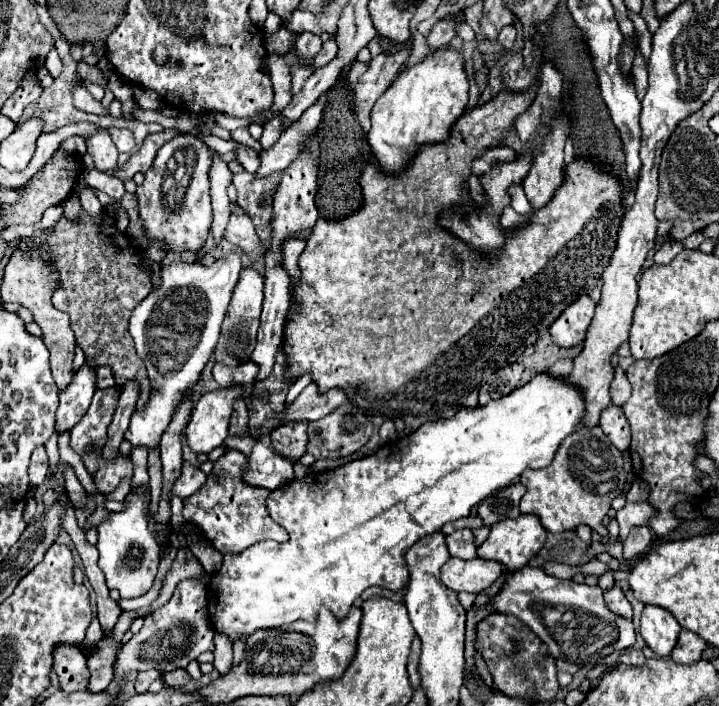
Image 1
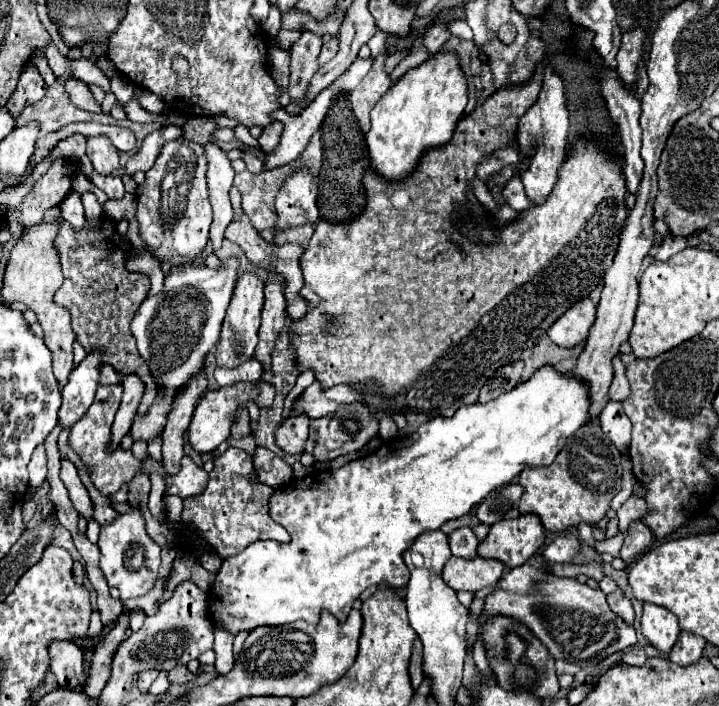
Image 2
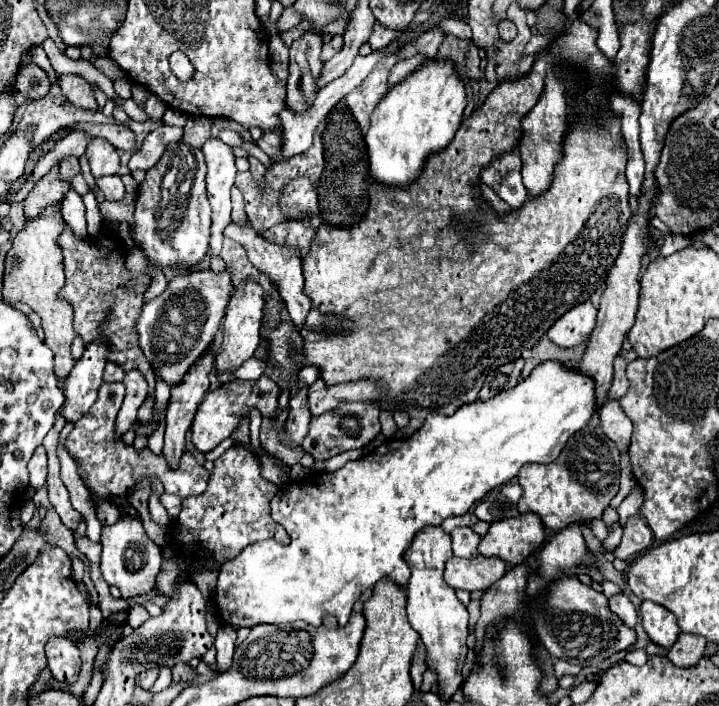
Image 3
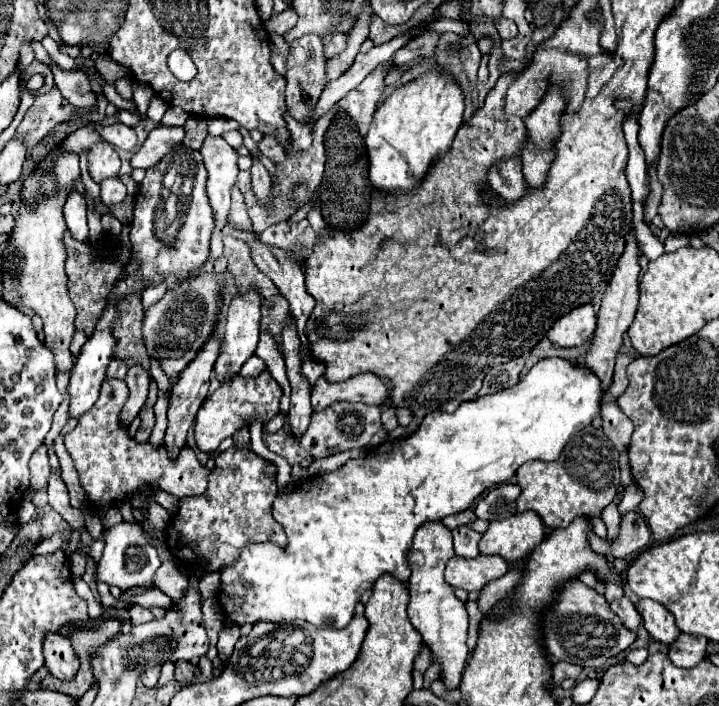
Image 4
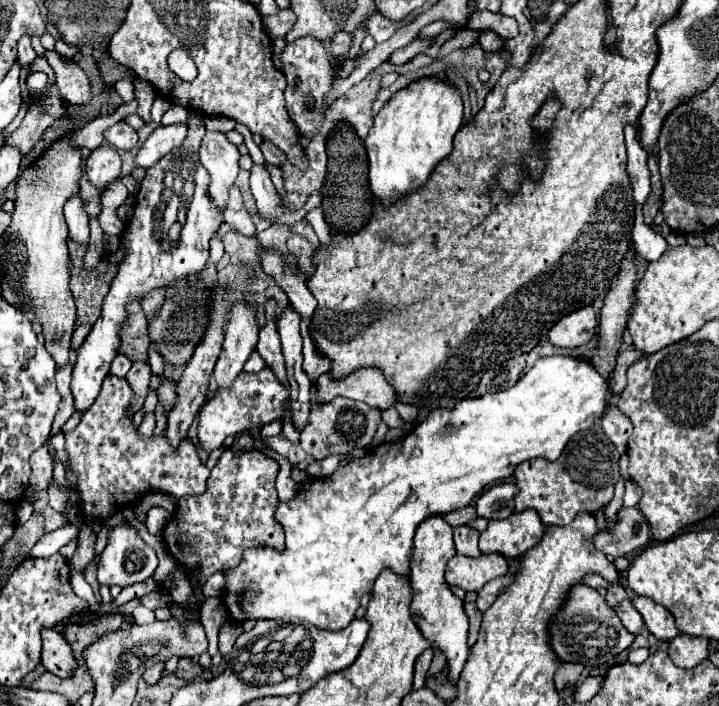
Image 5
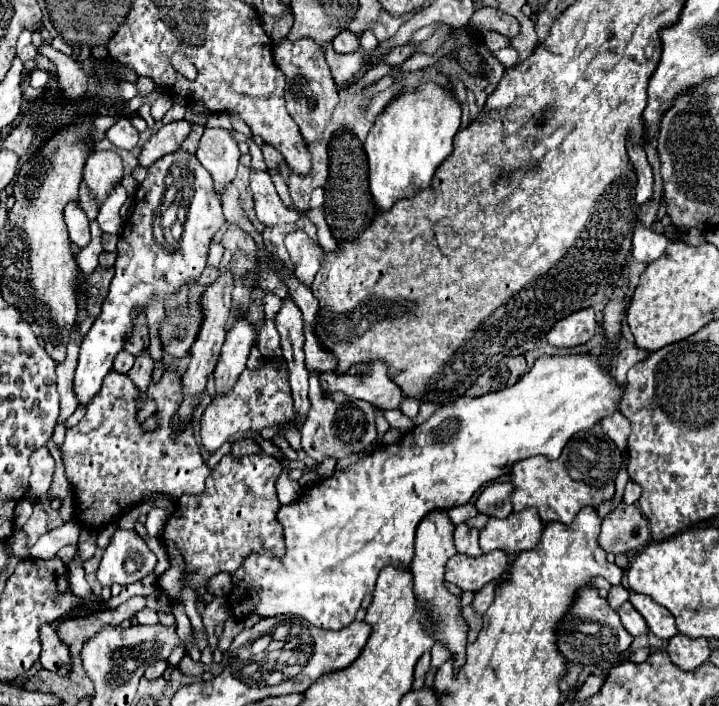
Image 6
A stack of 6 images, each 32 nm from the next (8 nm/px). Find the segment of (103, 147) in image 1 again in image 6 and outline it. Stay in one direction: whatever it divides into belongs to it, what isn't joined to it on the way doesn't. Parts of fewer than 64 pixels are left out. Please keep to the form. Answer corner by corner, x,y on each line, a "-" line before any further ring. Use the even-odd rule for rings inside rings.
96,150
84,164
84,184
88,186
92,198
102,206
106,196
122,180
122,160
114,150

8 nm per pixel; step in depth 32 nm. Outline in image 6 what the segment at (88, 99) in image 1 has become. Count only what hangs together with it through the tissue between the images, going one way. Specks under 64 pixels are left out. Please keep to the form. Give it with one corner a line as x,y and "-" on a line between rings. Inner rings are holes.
40,44
38,54
44,54
54,62
56,74
58,74
58,84
68,98
80,98
80,96
88,94
86,74
72,56
54,50
50,44

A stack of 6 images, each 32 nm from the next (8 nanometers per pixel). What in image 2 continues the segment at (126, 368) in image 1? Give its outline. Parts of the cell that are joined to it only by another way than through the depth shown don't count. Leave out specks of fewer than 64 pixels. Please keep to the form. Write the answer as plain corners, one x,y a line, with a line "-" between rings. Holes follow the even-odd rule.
102,218
98,230
92,232
88,230
88,226
82,232
74,232
72,226
62,220
54,244
60,252
60,264
64,272
64,286
54,296
56,304
62,304
72,312
72,328
78,342
86,350
92,348
92,344
108,346
104,362
112,364
122,374
136,372
144,380
146,392
139,404
138,414
145,416
156,400
156,382
150,374
148,364
142,360
136,348
136,338
130,330
130,322
150,290
150,278
146,274
132,274
126,270
130,246
118,234
116,224
108,218

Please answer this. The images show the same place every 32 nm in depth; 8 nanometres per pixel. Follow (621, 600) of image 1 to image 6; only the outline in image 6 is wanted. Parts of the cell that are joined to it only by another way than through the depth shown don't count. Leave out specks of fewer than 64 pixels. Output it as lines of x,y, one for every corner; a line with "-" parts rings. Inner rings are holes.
624,602
618,610
620,618
622,618
622,624
624,628
632,634
632,636
642,636
648,632
648,626
646,626
646,620
632,608
630,602

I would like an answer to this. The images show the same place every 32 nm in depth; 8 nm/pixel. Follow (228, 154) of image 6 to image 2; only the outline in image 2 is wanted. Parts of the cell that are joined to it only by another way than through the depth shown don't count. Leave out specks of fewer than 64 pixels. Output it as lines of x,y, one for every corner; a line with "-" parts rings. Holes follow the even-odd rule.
208,142
204,146
206,158
208,158
208,192
210,192
210,204
214,210
214,220
210,228
210,242
212,250
218,252
224,240
224,230
232,222
232,206
230,206
230,186
234,180
234,168
228,158
228,152
218,146
218,142

